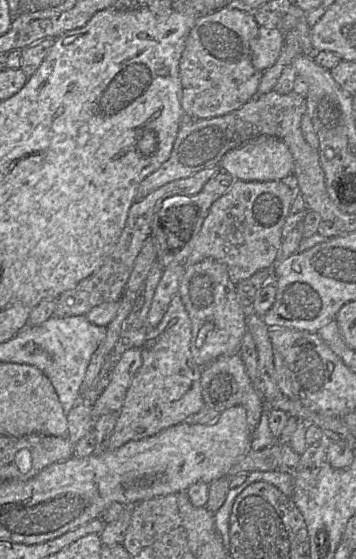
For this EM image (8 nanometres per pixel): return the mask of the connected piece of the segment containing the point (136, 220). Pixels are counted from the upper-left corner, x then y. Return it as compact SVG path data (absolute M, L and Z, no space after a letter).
M220 165L204 168L187 178L168 182L153 190L144 198L135 200L128 211L123 231L112 251L95 272L81 280L73 289L64 291L56 298L56 308L53 315L56 317L86 315L97 305L104 302L118 301L133 270L136 257L138 256L144 241L151 235L151 221L154 214L161 209L162 202L172 195L194 195L200 192L206 182L220 170Z

